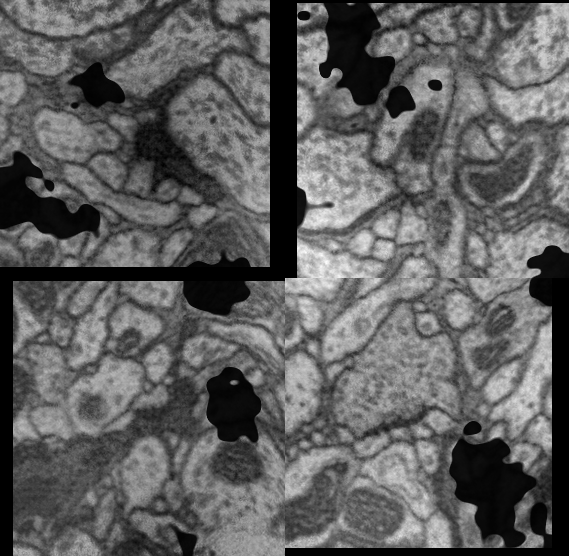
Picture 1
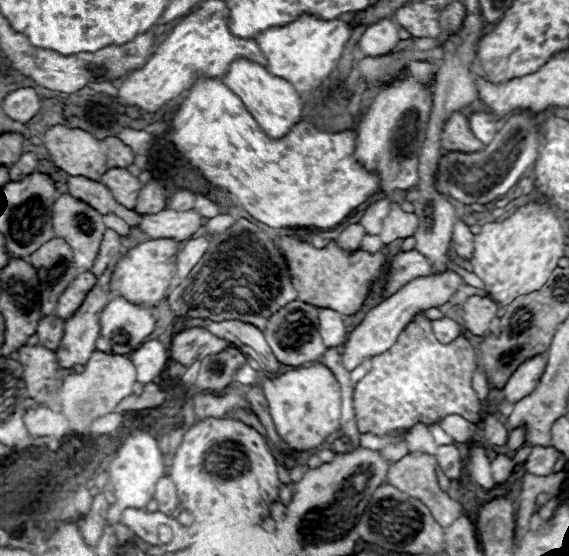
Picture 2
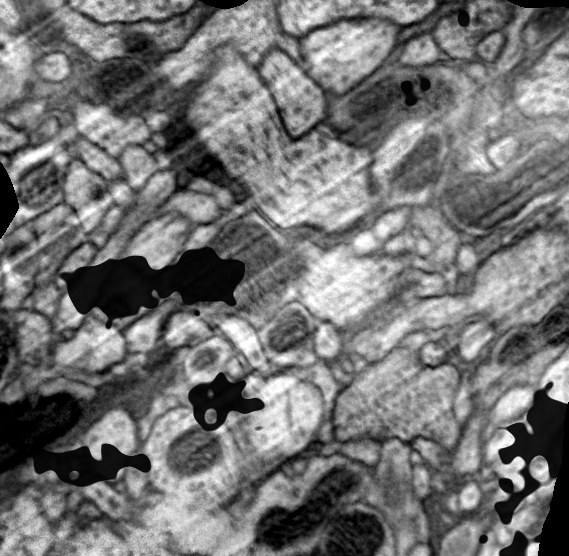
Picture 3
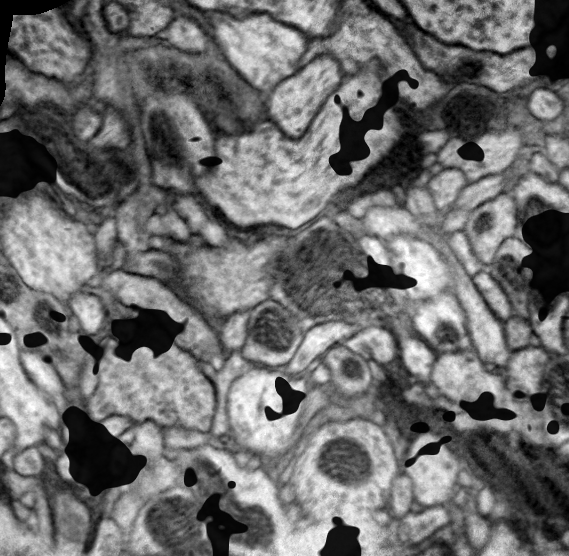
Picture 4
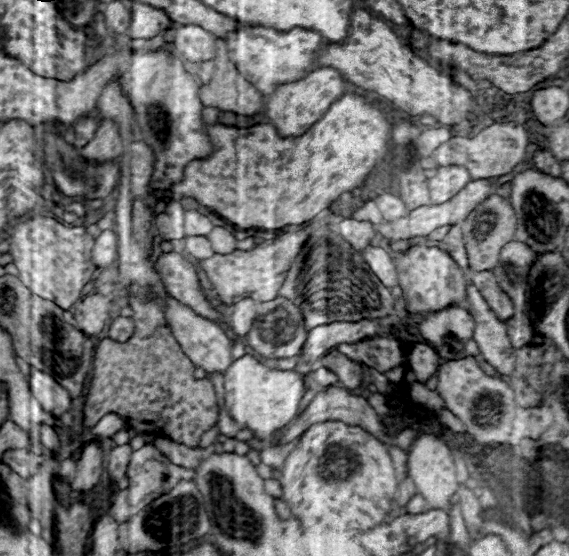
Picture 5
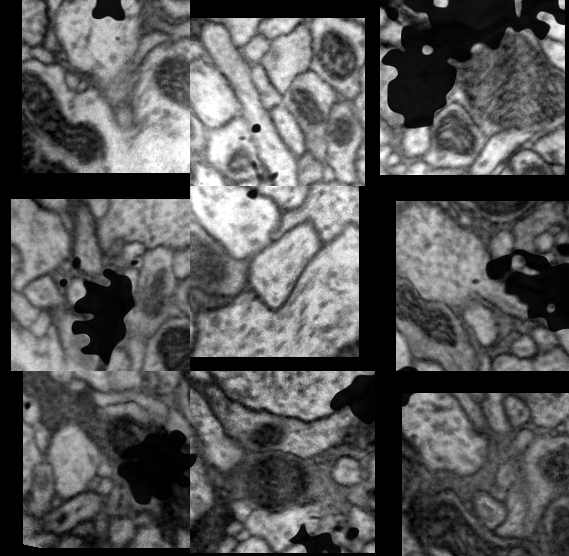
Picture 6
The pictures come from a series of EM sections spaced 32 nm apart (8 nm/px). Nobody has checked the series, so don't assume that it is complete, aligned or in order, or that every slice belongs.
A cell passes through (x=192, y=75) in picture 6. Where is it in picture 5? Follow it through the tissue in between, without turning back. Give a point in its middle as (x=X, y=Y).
(x=431, y=281)

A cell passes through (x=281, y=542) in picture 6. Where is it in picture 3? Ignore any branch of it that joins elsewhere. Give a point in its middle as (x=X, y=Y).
(x=95, y=123)

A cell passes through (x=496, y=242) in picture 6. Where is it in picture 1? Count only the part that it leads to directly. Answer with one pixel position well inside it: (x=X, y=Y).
(x=475, y=252)

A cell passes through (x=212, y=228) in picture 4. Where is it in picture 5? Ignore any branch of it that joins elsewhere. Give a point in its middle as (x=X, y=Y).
(x=223, y=242)

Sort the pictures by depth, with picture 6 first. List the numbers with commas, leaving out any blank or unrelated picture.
6, 3, 4, 2, 1, 5

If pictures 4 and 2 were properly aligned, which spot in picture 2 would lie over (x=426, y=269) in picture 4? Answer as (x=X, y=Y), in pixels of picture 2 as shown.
(x=142, y=269)

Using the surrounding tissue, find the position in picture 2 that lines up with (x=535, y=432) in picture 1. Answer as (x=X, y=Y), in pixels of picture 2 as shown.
(x=556, y=436)

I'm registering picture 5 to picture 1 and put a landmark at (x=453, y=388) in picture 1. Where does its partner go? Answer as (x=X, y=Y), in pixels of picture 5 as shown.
(x=95, y=393)

